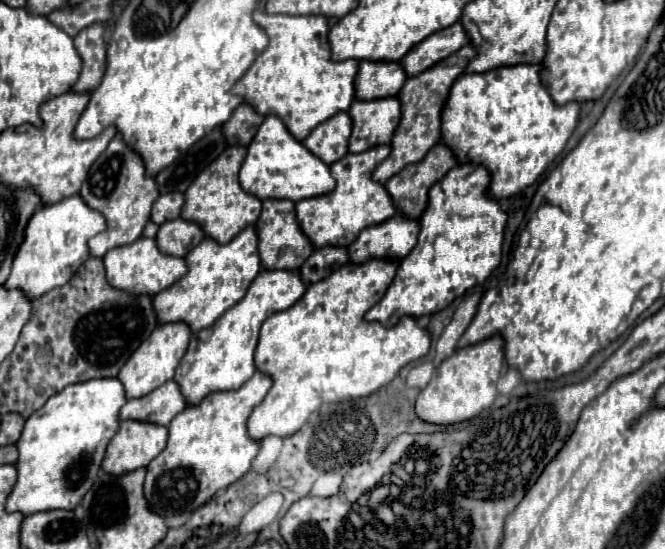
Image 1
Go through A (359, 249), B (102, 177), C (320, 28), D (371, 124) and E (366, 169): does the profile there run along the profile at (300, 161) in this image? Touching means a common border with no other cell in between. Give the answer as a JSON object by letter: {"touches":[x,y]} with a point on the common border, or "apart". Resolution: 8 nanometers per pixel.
{"A":"apart","B":"apart","C":{"touches":[285,126]},"D":"apart","E":{"touches":[326,192]}}

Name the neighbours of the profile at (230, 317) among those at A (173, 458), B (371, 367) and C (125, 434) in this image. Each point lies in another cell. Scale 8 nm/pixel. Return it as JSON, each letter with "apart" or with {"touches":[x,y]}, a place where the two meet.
{"A":{"touches":[222,390]},"B":{"touches":[263,323]},"C":"apart"}

